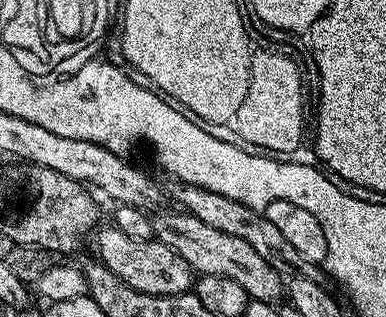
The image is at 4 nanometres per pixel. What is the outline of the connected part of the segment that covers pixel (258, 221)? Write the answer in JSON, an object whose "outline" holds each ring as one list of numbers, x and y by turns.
{"outline":[[177,182,172,186,173,196,181,203,178,205,184,211,199,218,199,222,207,222,207,226,215,226,215,230,223,230,223,234,235,234,235,238,251,242,251,246,255,246,256,252,263,254,263,258,267,258,269,264,277,266,286,264,287,267,293,268,296,264,302,263,300,254,294,250,291,242,287,242,287,238,283,238,283,234,279,234,275,222,267,219,258,209,248,208,245,202,235,202,223,194,215,194,215,190,203,190,194,184]]}

